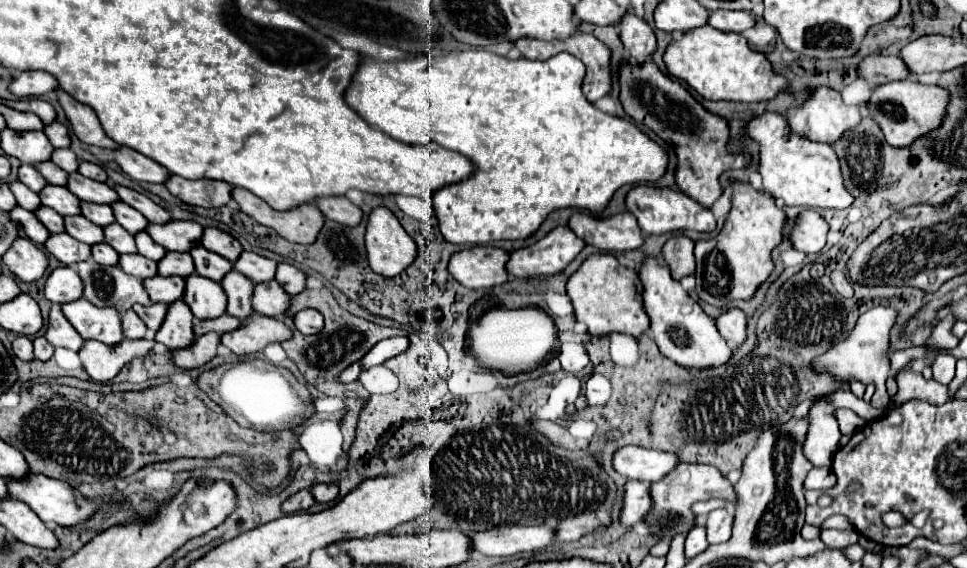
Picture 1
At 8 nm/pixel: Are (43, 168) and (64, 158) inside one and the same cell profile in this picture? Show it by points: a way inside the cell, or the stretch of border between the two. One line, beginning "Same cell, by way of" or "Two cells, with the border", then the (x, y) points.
Two cells, with the border (50, 160), (53, 163), (55, 163), (57, 167), (60, 167), (61, 169), (63, 169), (63, 171), (66, 171), (68, 174)

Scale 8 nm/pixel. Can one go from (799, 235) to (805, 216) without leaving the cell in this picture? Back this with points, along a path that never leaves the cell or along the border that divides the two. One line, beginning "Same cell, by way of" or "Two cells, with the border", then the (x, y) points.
Same cell, by way of (797, 233)

